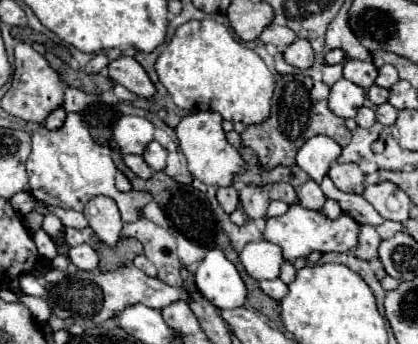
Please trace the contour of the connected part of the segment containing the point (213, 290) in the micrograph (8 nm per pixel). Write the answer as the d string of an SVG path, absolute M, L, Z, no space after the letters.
M208 250L206 258L196 270L196 288L216 308L240 308L246 302L246 286L236 266L224 256L222 250Z

